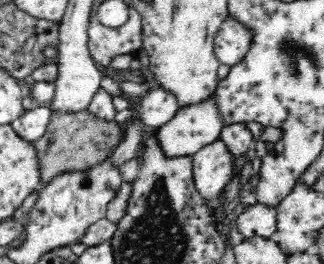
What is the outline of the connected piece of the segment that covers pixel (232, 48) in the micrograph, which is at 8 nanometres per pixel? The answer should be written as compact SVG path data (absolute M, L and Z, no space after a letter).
M229 16L215 35L215 54L219 63L234 67L247 57L253 31L240 20Z

